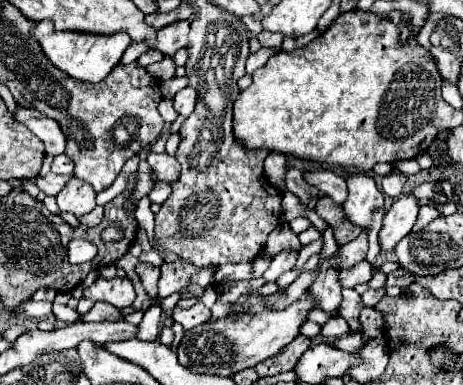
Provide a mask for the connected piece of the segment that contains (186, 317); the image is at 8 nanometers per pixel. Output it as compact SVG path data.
M194 305L190 309L182 309L182 307L174 307L172 319L176 323L180 323L184 329L192 329L196 325L202 325L210 319L210 309L204 305Z

